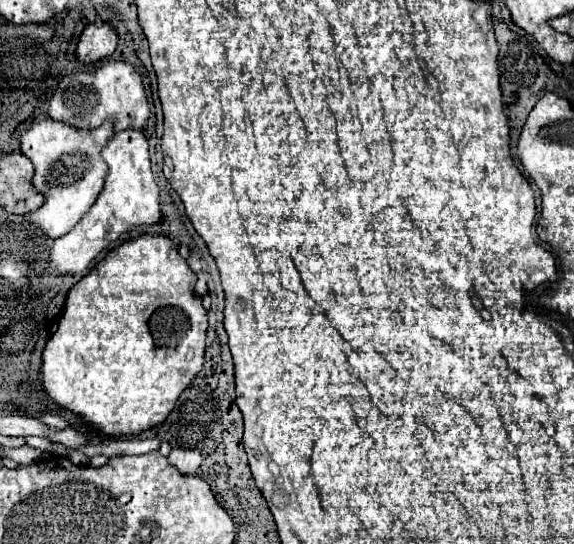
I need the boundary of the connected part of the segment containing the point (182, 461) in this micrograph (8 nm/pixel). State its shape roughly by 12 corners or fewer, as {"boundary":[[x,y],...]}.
{"boundary":[[173,449],[169,463],[181,475],[195,475],[201,465],[199,451]]}

